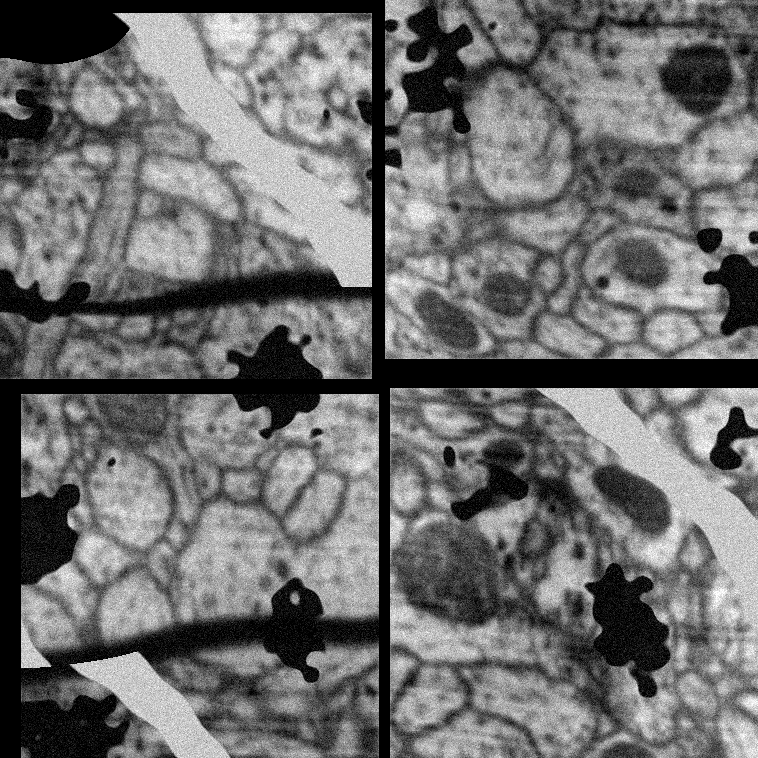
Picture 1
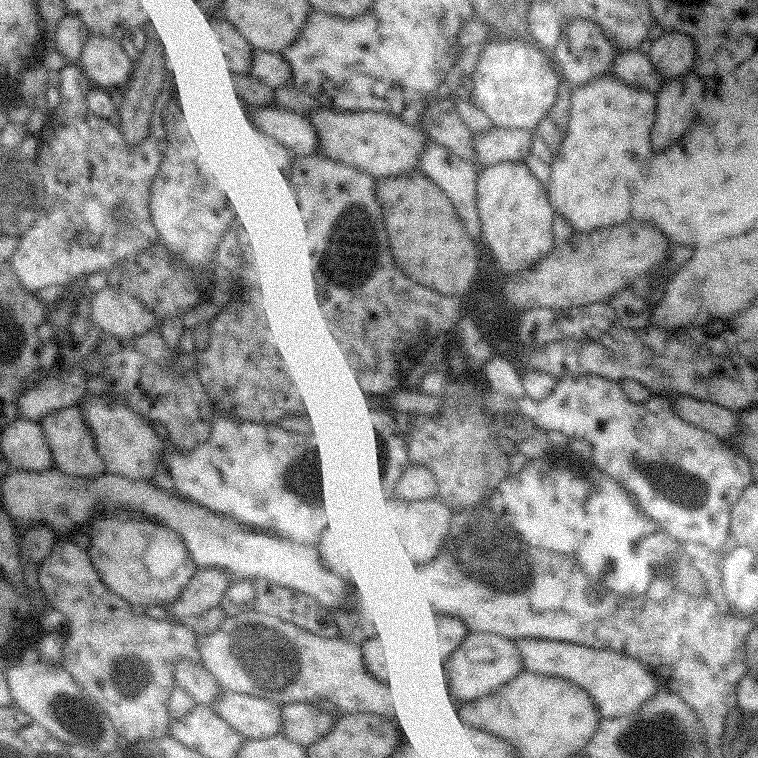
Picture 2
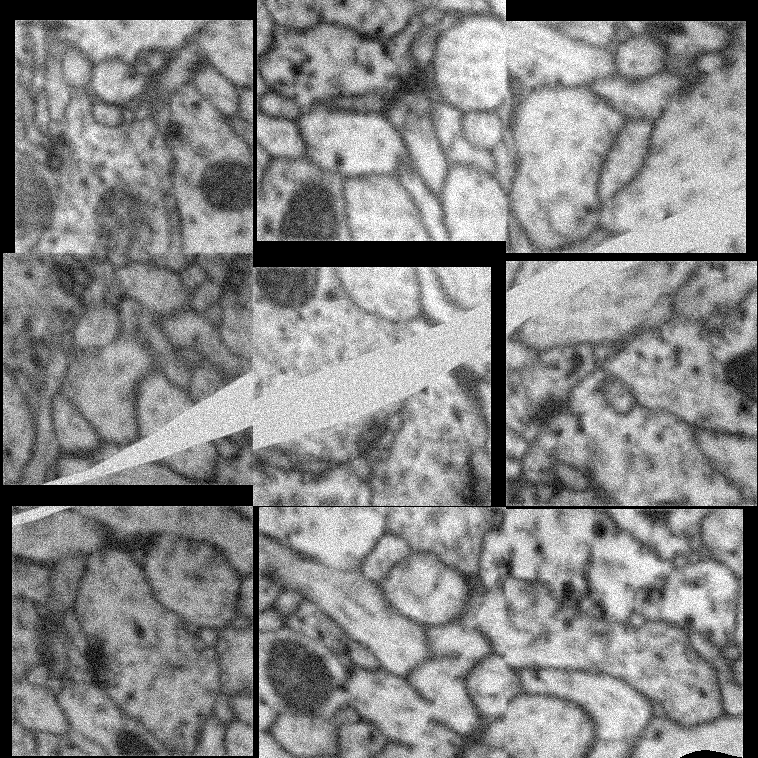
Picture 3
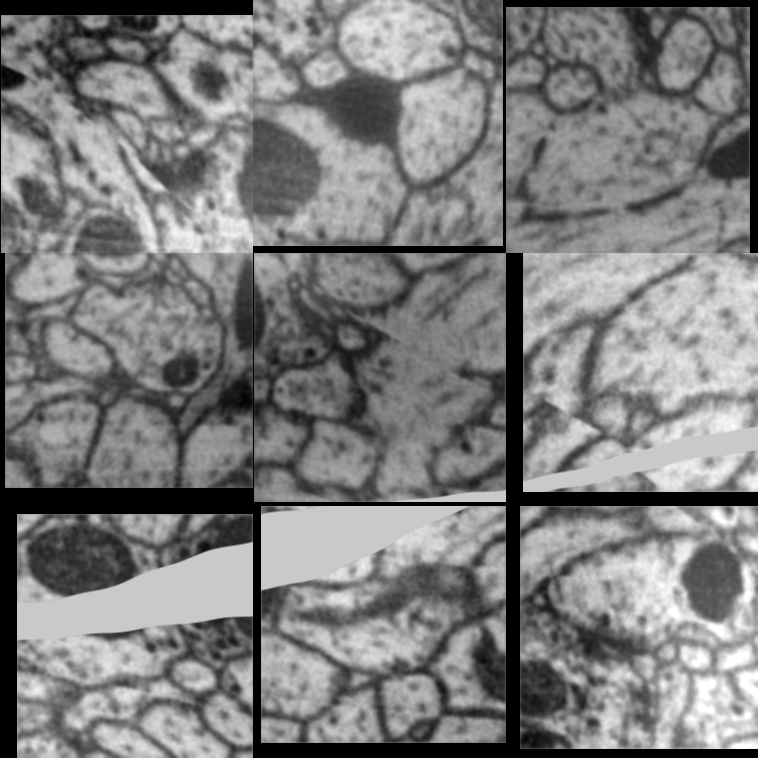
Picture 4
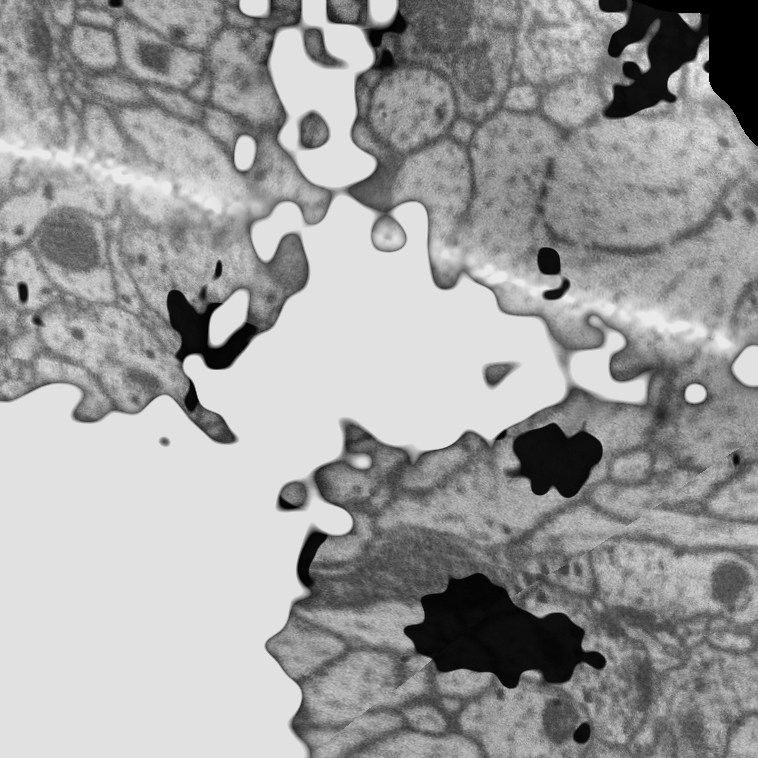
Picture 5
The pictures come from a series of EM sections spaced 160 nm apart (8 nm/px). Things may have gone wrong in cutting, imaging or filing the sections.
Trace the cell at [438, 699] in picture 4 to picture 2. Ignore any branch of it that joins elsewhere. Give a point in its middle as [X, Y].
[485, 663]

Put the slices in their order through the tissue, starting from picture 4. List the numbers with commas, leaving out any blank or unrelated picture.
4, 5, 1, 2, 3

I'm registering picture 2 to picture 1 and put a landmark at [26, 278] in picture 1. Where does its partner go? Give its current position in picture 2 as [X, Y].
[39, 235]

